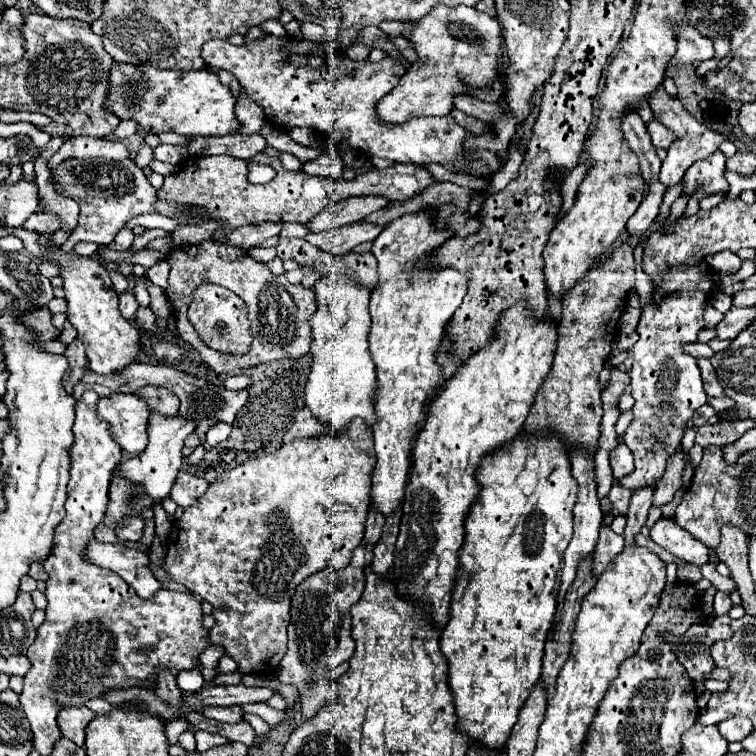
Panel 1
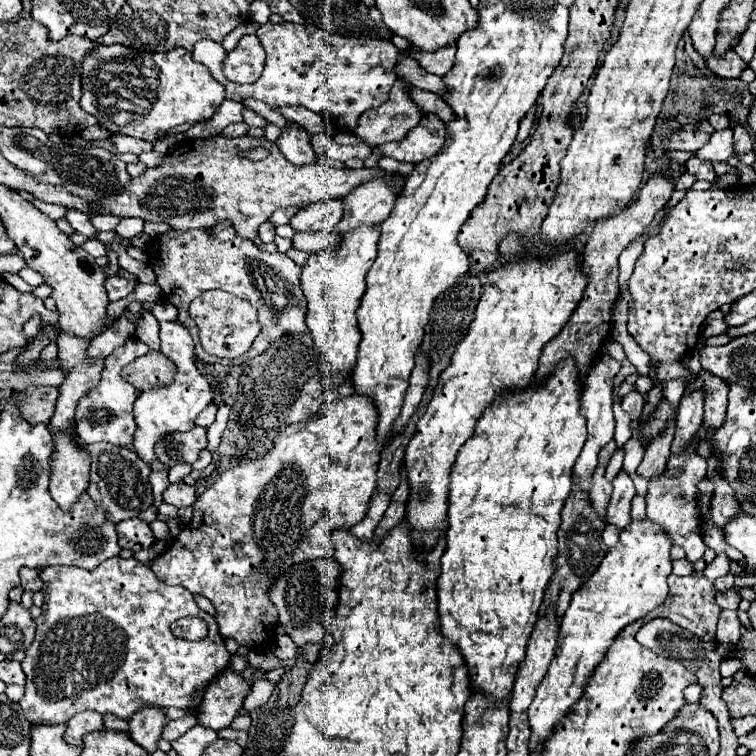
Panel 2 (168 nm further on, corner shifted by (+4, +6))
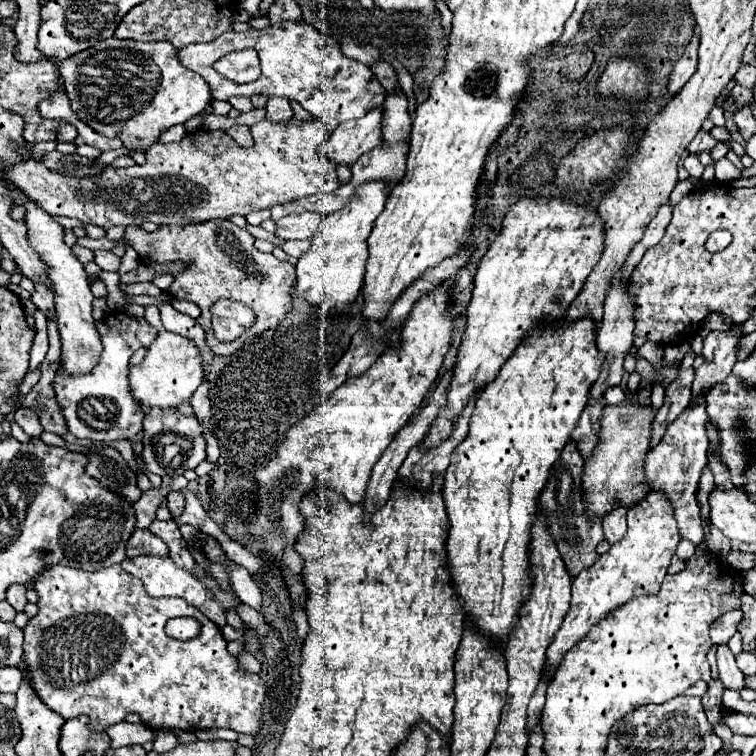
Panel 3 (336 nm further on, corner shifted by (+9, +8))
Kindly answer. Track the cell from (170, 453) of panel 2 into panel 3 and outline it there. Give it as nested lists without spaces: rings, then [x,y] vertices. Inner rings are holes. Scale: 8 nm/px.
[[[148,410],[144,418],[144,462],[146,472],[154,472],[158,476],[170,474],[184,474],[186,470],[194,470],[206,458],[206,440],[204,440],[204,426],[198,422],[196,416],[184,416],[178,410]]]

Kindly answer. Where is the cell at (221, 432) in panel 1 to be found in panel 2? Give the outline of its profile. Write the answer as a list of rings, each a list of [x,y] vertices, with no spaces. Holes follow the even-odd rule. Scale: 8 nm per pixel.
[[[209,404],[199,416],[197,416],[197,426],[203,426],[203,428],[209,428],[213,422],[215,422],[215,414],[217,414],[217,406],[215,404]]]

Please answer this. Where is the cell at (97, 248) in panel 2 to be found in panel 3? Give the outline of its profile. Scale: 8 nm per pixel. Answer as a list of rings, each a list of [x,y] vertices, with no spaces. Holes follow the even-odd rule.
[[[96,250],[94,252],[96,254],[96,264],[102,268],[102,270],[106,270],[106,272],[118,272],[118,268],[120,268],[120,258],[118,256],[114,256],[110,250]]]

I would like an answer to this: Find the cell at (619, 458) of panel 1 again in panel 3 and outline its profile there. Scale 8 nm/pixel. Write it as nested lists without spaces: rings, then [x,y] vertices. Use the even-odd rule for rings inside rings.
[[[620,506],[614,508],[610,514],[606,514],[602,520],[602,528],[604,528],[604,540],[608,544],[622,540],[626,534],[626,508]]]

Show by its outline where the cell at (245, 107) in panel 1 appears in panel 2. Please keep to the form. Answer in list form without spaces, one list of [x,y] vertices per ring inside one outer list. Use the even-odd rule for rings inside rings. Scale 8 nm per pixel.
[[[225,100],[217,108],[217,112],[215,112],[215,116],[211,120],[191,126],[185,132],[185,138],[207,138],[207,136],[219,134],[229,124],[235,124],[235,122],[241,122],[241,120],[243,120],[243,104],[235,102],[235,100]]]

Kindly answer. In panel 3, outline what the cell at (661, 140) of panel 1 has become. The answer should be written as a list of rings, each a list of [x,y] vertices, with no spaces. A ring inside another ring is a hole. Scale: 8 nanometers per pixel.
[[[700,130],[700,132],[696,134],[696,138],[692,140],[692,144],[690,144],[690,152],[692,152],[692,154],[696,154],[696,152],[710,152],[716,144],[718,144],[718,140],[714,140],[708,132]]]

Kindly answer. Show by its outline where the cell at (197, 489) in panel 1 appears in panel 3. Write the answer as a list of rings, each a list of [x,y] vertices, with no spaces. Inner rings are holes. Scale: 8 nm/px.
[[[180,492],[168,494],[168,510],[170,510],[172,518],[178,518],[184,512],[184,496]]]

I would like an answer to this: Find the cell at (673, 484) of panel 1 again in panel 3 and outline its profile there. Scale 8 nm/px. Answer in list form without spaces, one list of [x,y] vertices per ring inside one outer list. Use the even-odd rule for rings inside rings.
[[[732,324],[728,330],[720,332],[714,330],[704,338],[704,350],[702,358],[704,364],[696,368],[696,378],[692,384],[692,394],[698,394],[700,390],[712,388],[714,384],[726,380],[726,376],[732,372],[732,366],[738,360],[738,342],[744,336],[740,324]]]

